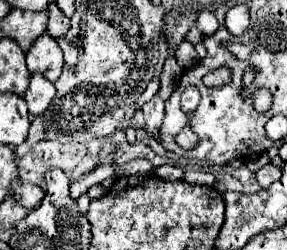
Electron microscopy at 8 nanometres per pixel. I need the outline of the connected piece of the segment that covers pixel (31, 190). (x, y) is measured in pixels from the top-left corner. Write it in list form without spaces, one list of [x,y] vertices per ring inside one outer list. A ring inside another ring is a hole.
[[[24,183],[24,187],[20,187],[20,191],[24,191],[24,193],[22,193],[24,197],[18,197],[16,201],[18,201],[22,207],[32,209],[32,207],[36,207],[36,203],[40,203],[38,193],[40,193],[42,189],[40,189],[38,185],[34,185],[34,183]]]

